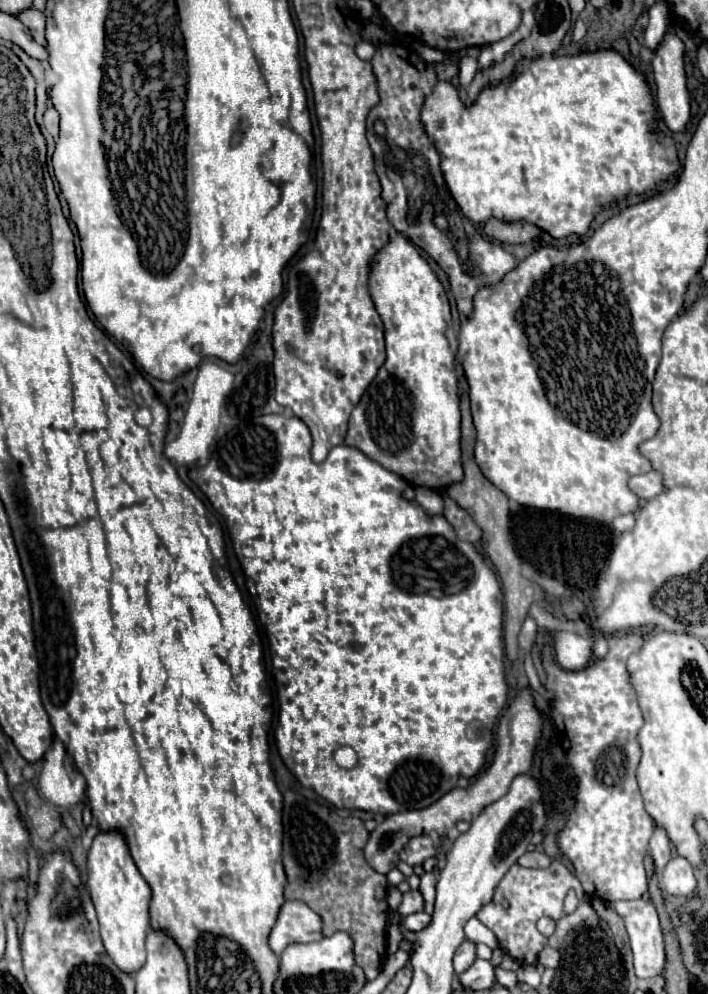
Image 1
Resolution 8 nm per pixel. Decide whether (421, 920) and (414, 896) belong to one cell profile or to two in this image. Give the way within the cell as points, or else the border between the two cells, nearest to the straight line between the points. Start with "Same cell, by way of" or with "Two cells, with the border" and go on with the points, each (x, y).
Two cells, with the border (402, 918), (405, 918), (406, 916), (412, 915), (413, 913), (418, 913), (424, 910)

